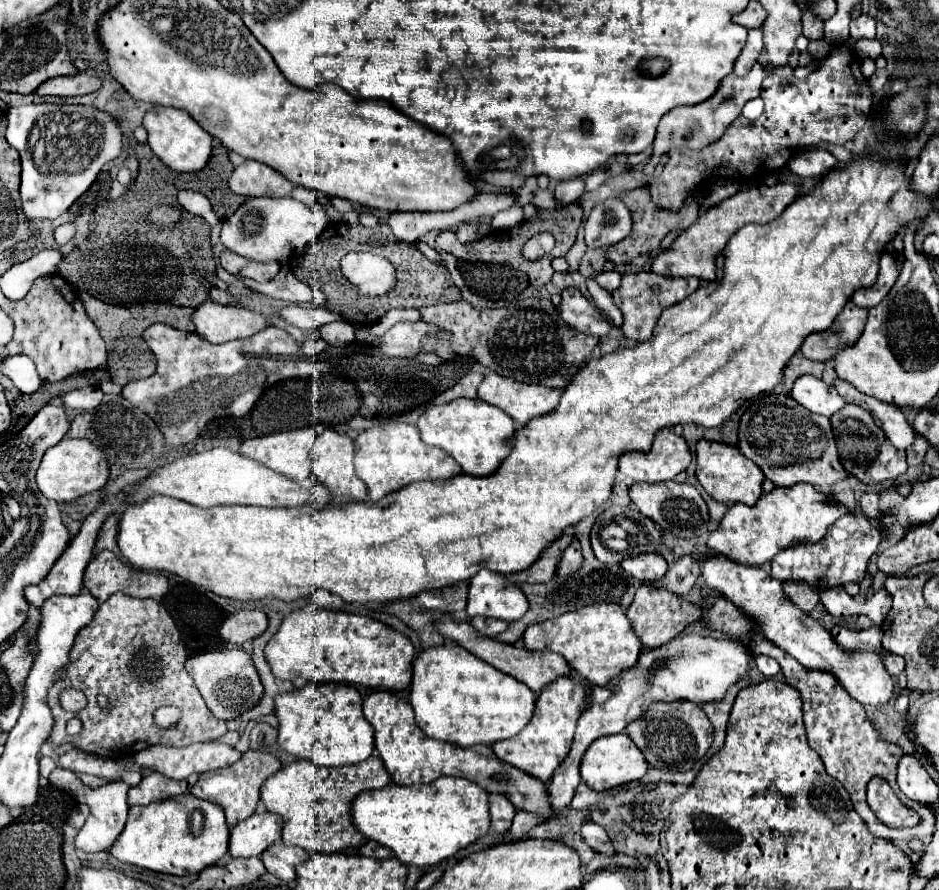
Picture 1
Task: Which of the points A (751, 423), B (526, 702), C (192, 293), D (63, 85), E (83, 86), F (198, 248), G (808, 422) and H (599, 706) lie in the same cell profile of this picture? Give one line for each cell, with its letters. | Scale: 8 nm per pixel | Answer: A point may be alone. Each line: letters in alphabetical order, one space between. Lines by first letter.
A G
B
C F
D E
H

